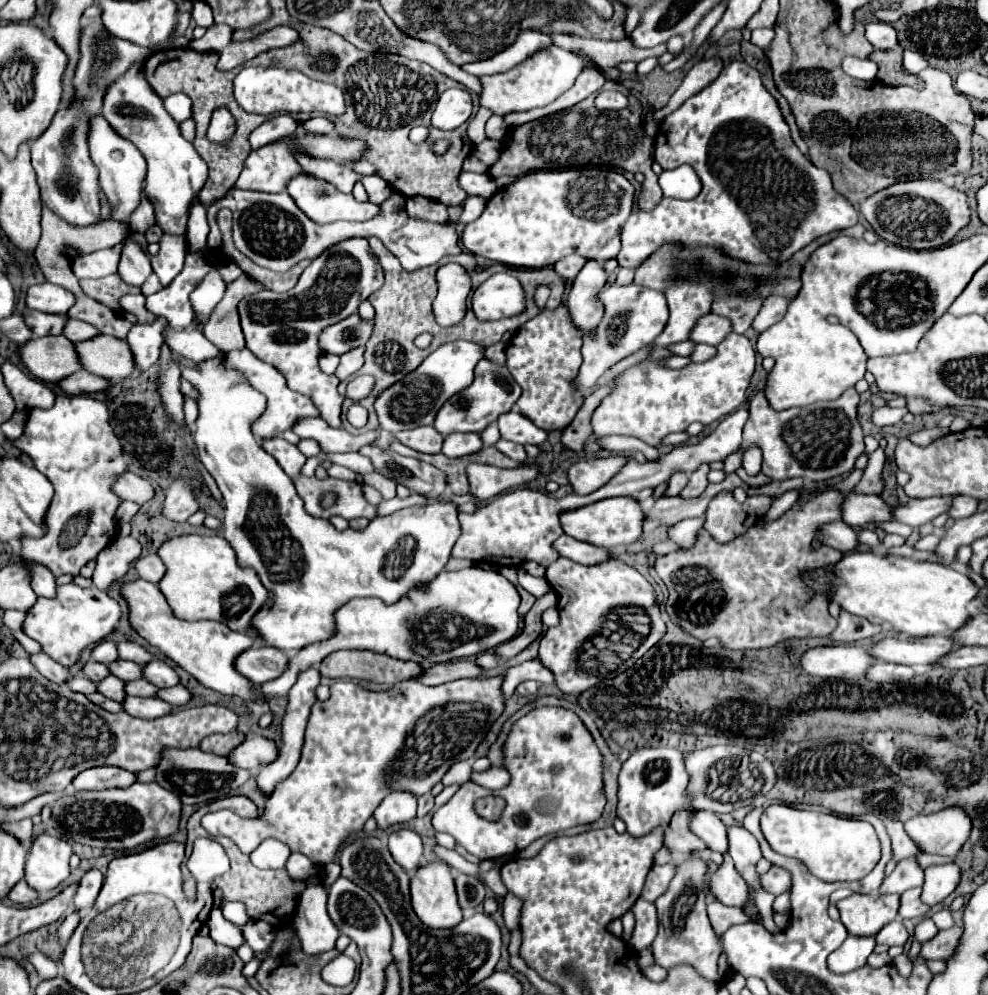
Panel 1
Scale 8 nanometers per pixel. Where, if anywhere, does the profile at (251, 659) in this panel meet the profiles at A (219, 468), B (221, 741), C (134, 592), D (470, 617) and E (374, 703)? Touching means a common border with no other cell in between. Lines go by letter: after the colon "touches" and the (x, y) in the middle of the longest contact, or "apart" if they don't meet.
A: touches (277, 648)
B: apart
C: touches (241, 672)
D: touches (279, 676)
E: apart

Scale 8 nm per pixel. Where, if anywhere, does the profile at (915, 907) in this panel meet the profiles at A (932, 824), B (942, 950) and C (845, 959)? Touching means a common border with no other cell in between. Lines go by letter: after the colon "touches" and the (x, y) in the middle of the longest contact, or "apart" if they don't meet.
A: apart
B: apart
C: apart

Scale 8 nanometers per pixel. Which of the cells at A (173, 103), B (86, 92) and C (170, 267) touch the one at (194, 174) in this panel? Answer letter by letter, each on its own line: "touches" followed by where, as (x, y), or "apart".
A: touches (169, 112)
B: touches (114, 82)
C: touches (175, 235)

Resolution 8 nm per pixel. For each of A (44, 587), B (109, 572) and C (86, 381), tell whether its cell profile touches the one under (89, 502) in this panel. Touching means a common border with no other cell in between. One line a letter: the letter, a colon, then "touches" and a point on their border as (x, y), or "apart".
A: touches (47, 568)
B: touches (106, 546)
C: touches (77, 394)

